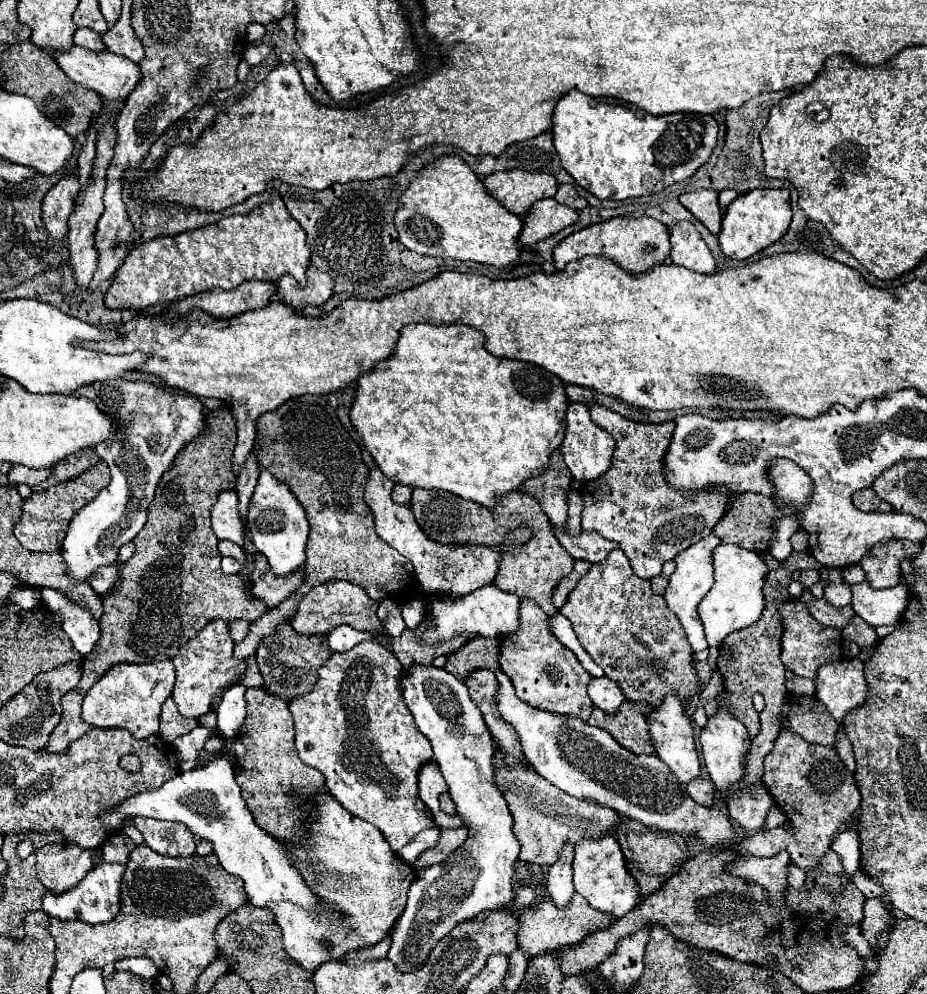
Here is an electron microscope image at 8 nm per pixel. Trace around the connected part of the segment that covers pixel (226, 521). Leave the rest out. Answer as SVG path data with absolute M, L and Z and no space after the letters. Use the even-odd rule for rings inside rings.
M225 490L219 494L217 504L211 510L213 532L219 540L231 540L245 548L245 524L237 510L237 494L235 490Z

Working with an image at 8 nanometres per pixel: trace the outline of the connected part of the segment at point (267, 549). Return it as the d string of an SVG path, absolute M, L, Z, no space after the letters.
M261 470L259 482L255 486L253 498L249 502L247 528L255 548L267 556L269 566L275 574L291 574L305 564L305 544L309 534L309 522L301 502L291 494L291 490L279 482L269 470Z

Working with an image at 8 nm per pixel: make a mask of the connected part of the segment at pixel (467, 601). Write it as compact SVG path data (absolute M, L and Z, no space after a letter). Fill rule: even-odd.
M487 584L487 586L481 586L479 590L471 592L469 596L463 596L463 598L435 600L431 604L433 624L427 622L427 628L419 630L419 632L421 632L421 640L425 644L443 642L443 640L449 640L455 634L463 634L463 632L467 632L471 636L497 638L497 636L511 634L513 630L519 628L517 614L519 614L519 598L515 594L499 590L495 584Z

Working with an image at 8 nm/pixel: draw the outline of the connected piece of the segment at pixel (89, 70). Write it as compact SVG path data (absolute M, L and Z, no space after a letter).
M73 46L73 50L55 50L55 60L59 64L59 68L77 84L87 86L91 90L95 90L99 96L103 96L105 100L125 100L129 96L129 92L139 84L141 80L141 72L139 66L117 56L111 54L109 50L101 50L101 52L91 52L85 50L81 46Z

